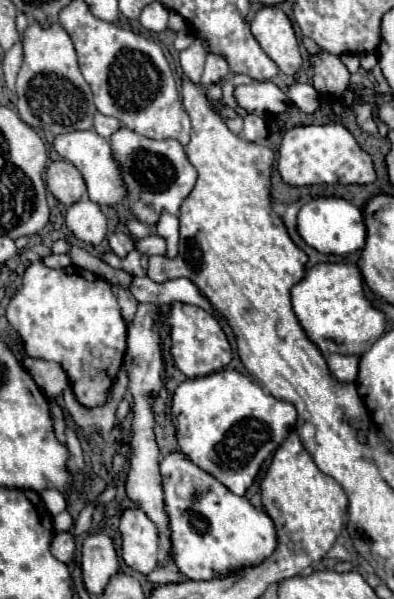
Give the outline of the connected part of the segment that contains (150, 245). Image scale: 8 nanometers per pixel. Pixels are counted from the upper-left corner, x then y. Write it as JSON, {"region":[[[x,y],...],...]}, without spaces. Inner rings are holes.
{"region":[[[148,235],[142,239],[136,239],[136,249],[144,255],[166,255],[166,239],[160,235]]]}

